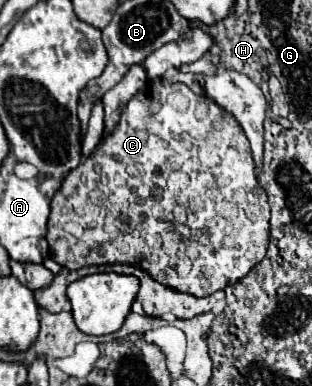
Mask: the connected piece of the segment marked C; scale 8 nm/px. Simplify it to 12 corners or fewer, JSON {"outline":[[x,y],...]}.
{"outline":[[156,81],[64,179],[66,269],[206,297],[266,257],[236,119]]}

